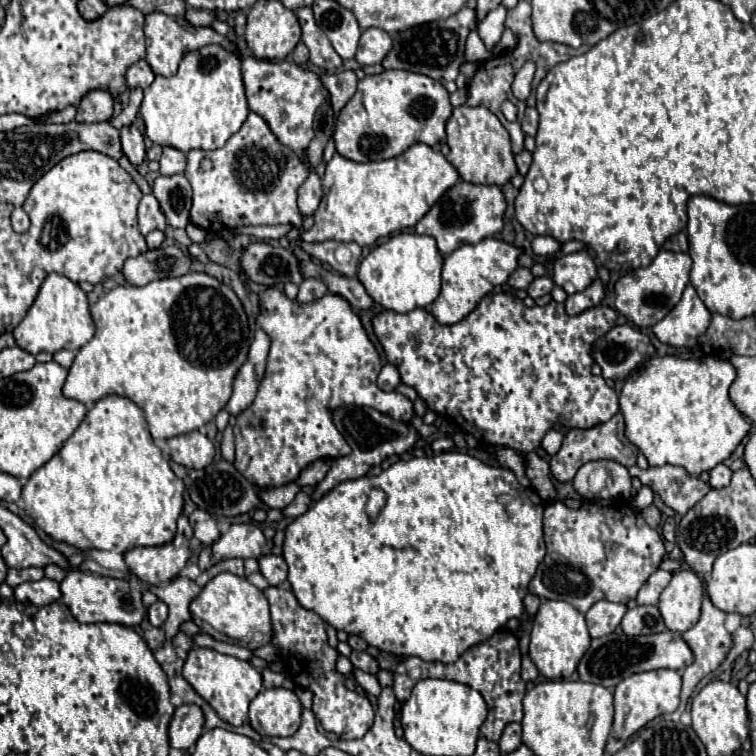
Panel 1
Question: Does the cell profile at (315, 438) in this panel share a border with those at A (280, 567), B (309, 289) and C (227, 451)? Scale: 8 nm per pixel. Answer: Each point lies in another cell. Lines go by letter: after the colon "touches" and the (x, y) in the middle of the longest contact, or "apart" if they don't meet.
A: apart
B: touches (312, 302)
C: touches (234, 443)

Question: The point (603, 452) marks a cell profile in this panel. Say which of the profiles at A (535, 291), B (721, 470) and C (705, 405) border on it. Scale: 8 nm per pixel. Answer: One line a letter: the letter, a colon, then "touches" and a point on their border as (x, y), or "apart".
A: apart
B: apart
C: touches (625, 433)

